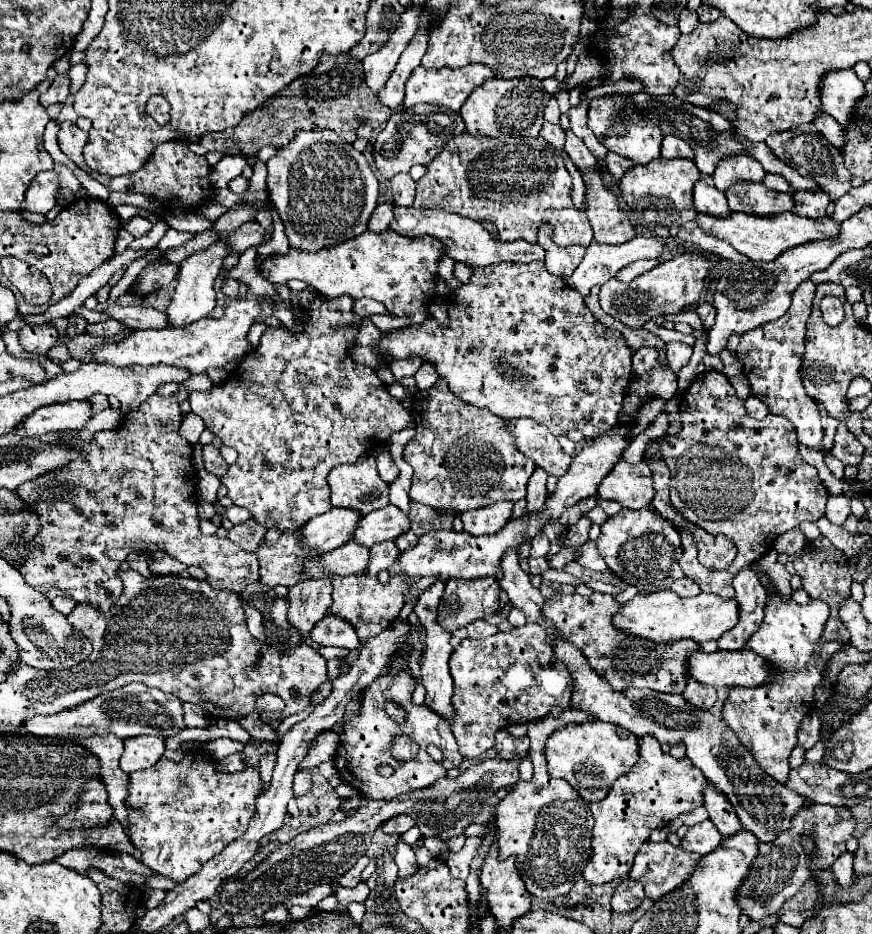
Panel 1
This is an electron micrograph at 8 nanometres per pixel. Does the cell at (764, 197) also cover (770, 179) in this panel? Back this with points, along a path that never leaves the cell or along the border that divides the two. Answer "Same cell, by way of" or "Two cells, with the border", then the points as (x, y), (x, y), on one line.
Two cells, with the border (763, 181), (765, 183), (765, 186), (768, 186), (773, 190), (784, 193), (791, 193)

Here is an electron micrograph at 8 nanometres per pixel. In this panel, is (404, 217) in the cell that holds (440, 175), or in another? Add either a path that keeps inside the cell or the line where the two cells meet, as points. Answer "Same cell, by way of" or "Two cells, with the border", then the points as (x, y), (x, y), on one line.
Two cells, with the border (413, 207), (416, 209), (435, 209), (442, 210), (445, 212), (452, 212), (470, 218), (471, 220), (476, 220), (477, 222), (481, 223)

